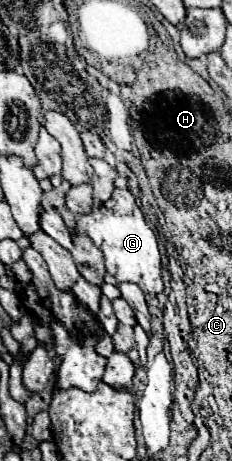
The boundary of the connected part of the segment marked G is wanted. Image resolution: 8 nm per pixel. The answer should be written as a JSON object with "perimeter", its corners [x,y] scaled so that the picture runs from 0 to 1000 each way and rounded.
{"perimeter":[[[500,410],[483,427],[414,458],[353,466],[328,492],[371,505],[414,536],[448,549],[457,588],[517,614],[569,610],[603,618],[621,636],[690,636],[698,601],[690,601],[690,544],[664,501],[629,488],[603,449],[586,445],[578,423],[552,410]]]}

